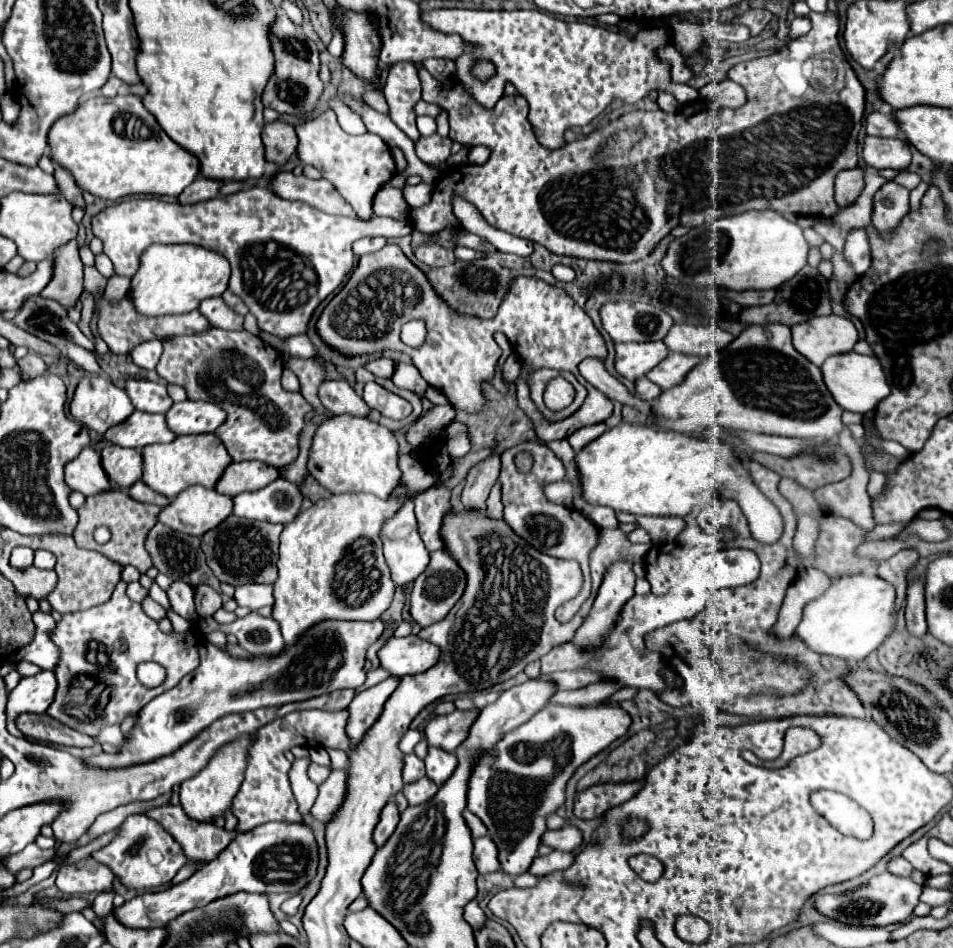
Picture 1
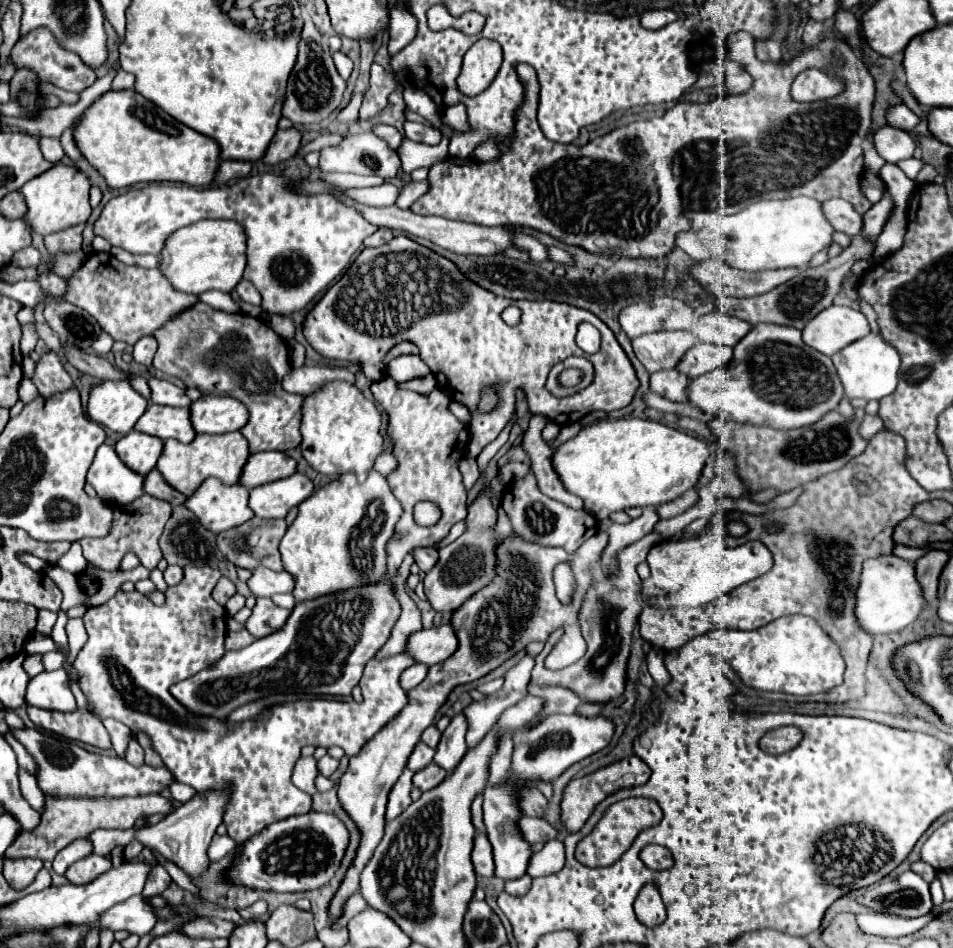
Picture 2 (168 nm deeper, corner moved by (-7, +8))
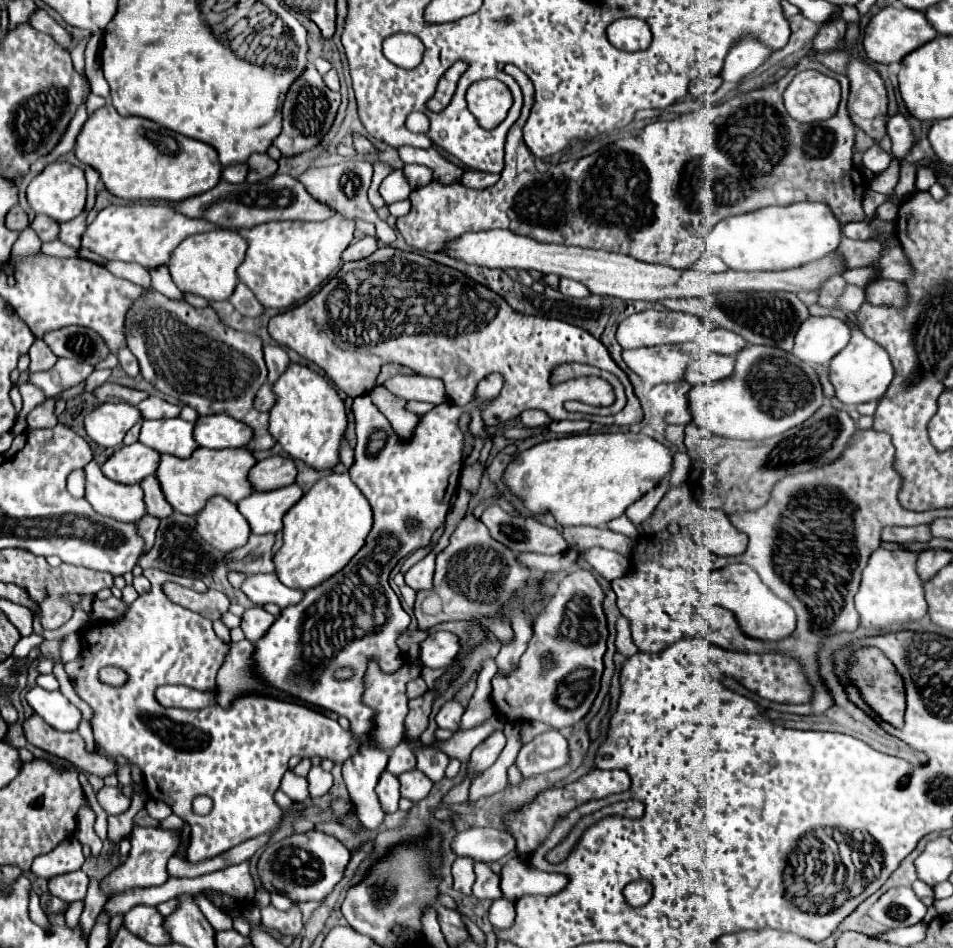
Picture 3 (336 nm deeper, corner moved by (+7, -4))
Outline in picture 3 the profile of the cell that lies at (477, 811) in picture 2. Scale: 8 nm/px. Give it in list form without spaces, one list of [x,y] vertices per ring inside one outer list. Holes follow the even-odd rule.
[[[466,778],[462,784],[454,786],[446,798],[444,798],[444,804],[456,804],[456,802],[466,802],[468,800],[468,788],[470,788],[470,780]]]

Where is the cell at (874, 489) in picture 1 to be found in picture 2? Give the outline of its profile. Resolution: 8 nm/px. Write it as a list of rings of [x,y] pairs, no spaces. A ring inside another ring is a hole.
[[[866,414],[862,424],[860,424],[860,436],[870,440],[876,432],[880,432],[884,428],[884,422],[880,420],[880,416],[872,416],[872,414]]]

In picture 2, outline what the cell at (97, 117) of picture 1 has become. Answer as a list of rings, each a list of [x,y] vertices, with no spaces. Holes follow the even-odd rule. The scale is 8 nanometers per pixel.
[[[108,90],[82,116],[74,140],[82,156],[106,178],[110,188],[126,188],[136,182],[184,182],[190,186],[212,184],[220,146],[134,90]]]

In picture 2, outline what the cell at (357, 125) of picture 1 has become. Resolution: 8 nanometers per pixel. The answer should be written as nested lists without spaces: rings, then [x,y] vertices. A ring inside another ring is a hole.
[[[378,124],[378,126],[374,128],[374,134],[378,134],[378,136],[388,144],[388,148],[390,148],[390,150],[398,152],[400,142],[402,142],[402,134],[400,134],[396,128],[386,126],[386,124]]]

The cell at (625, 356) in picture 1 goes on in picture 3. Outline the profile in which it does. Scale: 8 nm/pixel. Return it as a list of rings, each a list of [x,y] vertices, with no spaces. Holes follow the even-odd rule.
[[[680,346],[622,348],[622,358],[632,372],[648,386],[682,380],[690,356]]]

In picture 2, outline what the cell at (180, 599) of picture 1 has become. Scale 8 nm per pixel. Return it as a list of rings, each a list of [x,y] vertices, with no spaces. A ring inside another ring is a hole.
[[[168,566],[162,574],[164,574],[164,580],[168,586],[176,586],[182,580],[182,568],[180,566]]]

